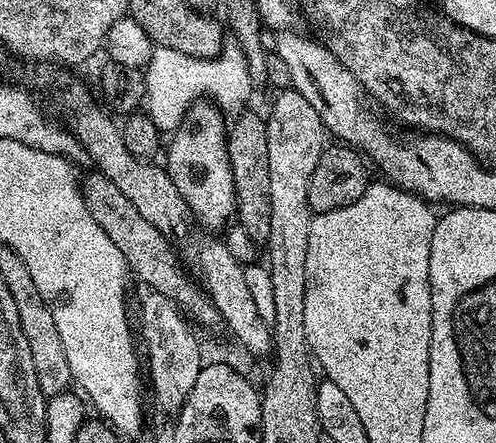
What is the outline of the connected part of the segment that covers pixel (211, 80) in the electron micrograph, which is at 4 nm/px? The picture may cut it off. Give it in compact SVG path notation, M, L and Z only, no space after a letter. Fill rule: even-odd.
M235 43L228 44L215 57L194 57L193 55L185 55L185 51L175 51L173 47L155 45L152 48L151 58L145 67L145 72L147 74L145 109L159 129L163 131L174 131L178 129L179 122L182 121L187 110L200 99L210 99L224 111L230 111L230 109L239 111L244 108L242 105L251 97L253 78L242 49Z

